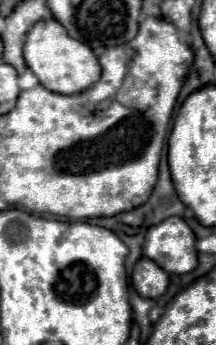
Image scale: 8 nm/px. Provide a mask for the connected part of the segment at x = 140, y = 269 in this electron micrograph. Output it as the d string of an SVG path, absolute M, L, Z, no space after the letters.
M140 258L132 270L132 284L142 298L158 298L168 288L168 274L152 260Z

